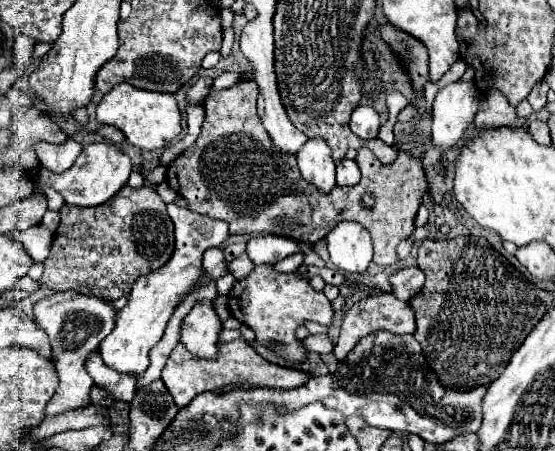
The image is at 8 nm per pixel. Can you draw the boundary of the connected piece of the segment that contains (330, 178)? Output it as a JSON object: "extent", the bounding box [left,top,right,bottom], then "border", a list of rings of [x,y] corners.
{"extent":[297,138,335,192],"border":[[[309,138],[297,152],[299,170],[303,178],[327,192],[335,186],[335,162],[323,138]]]}

